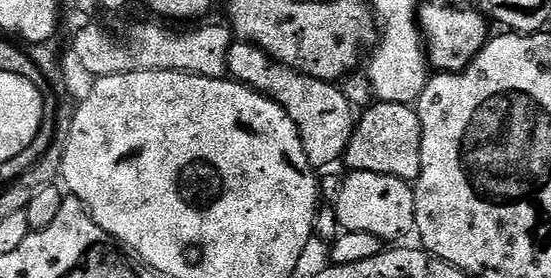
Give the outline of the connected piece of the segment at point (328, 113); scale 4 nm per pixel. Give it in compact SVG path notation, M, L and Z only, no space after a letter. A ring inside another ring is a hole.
M234 40L229 50L225 51L225 58L226 73L233 81L274 99L286 109L292 124L296 124L304 152L308 152L308 160L315 168L330 166L337 158L339 161L345 155L354 135L356 110L335 83L296 72L250 42Z

